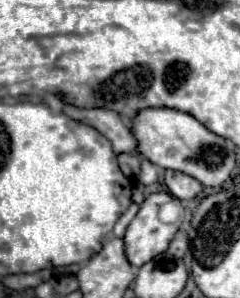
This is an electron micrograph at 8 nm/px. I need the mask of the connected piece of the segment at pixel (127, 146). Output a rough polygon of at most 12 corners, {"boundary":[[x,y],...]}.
{"boundary":[[107,109],[65,113],[105,135],[117,155],[135,151],[135,135],[125,119]]}

